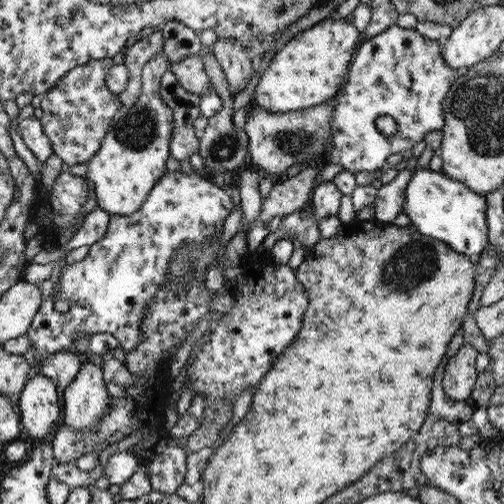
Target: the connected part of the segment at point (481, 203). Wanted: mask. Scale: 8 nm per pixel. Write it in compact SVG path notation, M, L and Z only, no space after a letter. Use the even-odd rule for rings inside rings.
M432 170L414 171L406 188L402 212L410 219L410 225L422 235L433 237L462 255L479 256L488 246L489 225L486 216L486 198L476 194L468 186Z

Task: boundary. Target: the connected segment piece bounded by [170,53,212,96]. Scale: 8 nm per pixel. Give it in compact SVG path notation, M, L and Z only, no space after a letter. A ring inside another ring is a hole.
M200 53L185 56L178 62L171 62L170 70L191 93L198 93L202 96L212 85L204 69Z

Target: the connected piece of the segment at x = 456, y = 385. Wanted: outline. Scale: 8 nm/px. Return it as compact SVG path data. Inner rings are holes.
M462 343L459 350L448 359L444 378L443 390L451 398L457 401L468 401L470 393L476 382L476 348L471 343Z

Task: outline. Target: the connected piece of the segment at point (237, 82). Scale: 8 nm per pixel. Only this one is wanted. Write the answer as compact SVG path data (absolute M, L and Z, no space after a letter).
M218 38L213 54L223 68L224 76L234 95L245 89L252 78L252 61L249 53L233 38Z

